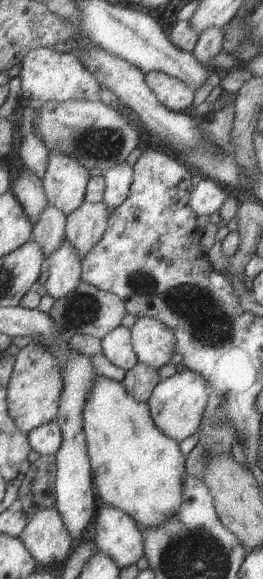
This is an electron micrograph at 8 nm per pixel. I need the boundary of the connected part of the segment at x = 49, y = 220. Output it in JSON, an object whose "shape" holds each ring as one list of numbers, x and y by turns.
{"shape":[[48,205,33,227,33,239,40,245,46,259,64,243,66,216,57,207]]}

